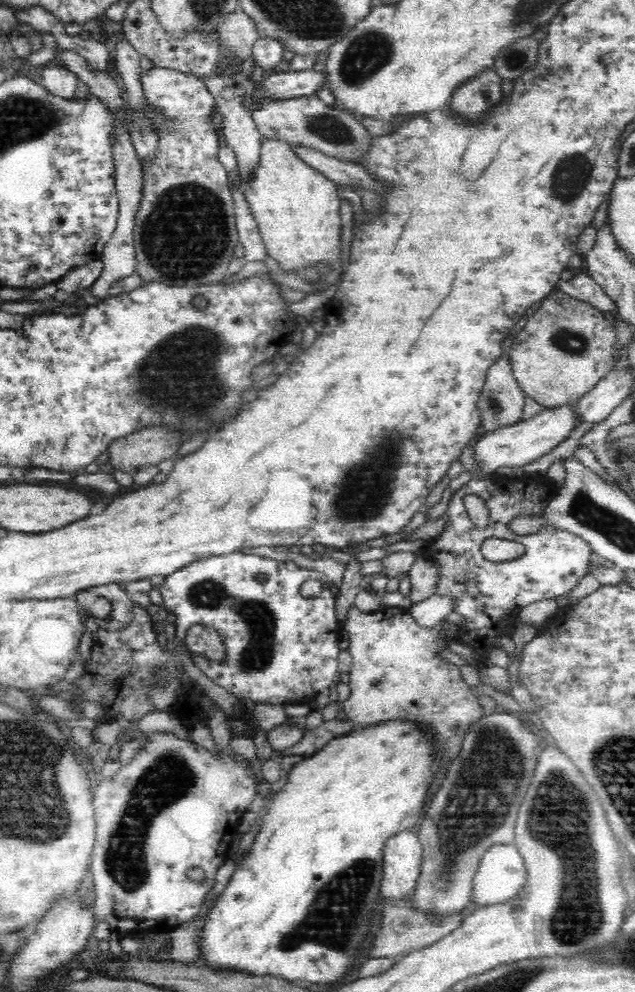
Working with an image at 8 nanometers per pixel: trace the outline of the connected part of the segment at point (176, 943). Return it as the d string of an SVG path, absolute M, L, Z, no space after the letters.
M205 918L193 919L180 923L175 928L169 930L168 938L172 943L168 960L176 960L181 962L196 962L200 960L199 938L201 937L201 928Z

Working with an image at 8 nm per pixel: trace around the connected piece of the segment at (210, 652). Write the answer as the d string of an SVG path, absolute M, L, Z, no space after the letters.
M206 625L188 627L186 646L190 649L190 656L202 656L210 662L224 662L227 657L222 637L215 628Z

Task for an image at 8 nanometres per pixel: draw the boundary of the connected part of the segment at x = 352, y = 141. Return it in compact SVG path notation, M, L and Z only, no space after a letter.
M314 96L259 101L250 113L264 140L286 140L290 144L315 148L343 161L358 162L358 158L366 152L367 146L374 138L362 121L358 121L350 113L328 106Z

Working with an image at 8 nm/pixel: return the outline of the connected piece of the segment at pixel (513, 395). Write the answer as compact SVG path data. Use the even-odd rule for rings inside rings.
M509 355L502 356L488 369L476 402L486 434L522 422L526 397L512 375Z

